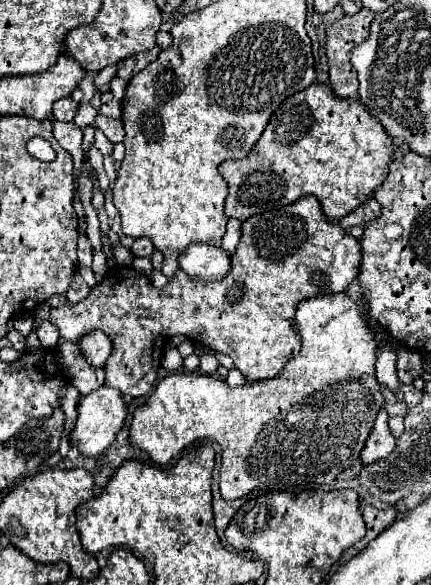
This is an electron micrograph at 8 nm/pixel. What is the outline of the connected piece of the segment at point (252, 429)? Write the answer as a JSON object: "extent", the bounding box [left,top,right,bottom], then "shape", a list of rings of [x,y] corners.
{"extent":[130,292,384,500],"shape":[[[348,292],[302,300],[296,310],[296,326],[302,336],[302,350],[270,380],[230,388],[224,380],[194,372],[176,372],[162,378],[148,402],[134,412],[130,442],[148,452],[154,462],[168,464],[196,438],[216,440],[224,450],[220,466],[220,492],[224,500],[238,500],[254,488],[302,492],[334,482],[340,472],[358,460],[376,414],[384,408],[384,396],[374,374],[378,344]]]}

